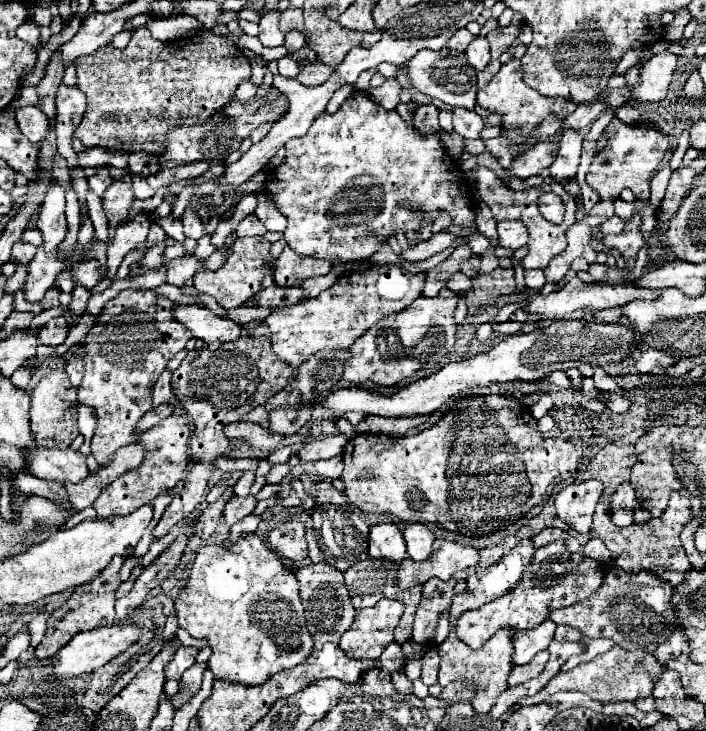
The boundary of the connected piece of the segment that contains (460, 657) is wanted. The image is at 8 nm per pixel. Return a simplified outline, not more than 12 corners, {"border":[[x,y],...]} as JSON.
{"border":[[501,630],[479,650],[449,638],[437,646],[439,684],[473,682],[475,712],[489,712],[513,668]]}

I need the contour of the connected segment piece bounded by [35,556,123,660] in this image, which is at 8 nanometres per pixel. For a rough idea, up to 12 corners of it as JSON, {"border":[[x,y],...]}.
{"border":[[123,558],[49,614],[37,660],[79,632],[115,622]]}

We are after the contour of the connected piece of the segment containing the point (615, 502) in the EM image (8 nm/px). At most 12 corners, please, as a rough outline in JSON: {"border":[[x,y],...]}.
{"border":[[629,482],[611,496],[611,508],[637,508],[637,498]]}

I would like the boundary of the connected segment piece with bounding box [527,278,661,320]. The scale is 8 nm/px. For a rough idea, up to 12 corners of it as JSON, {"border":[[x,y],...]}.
{"border":[[579,278],[559,292],[529,292],[527,312],[565,320],[581,308],[607,310],[659,298],[659,290]]}

